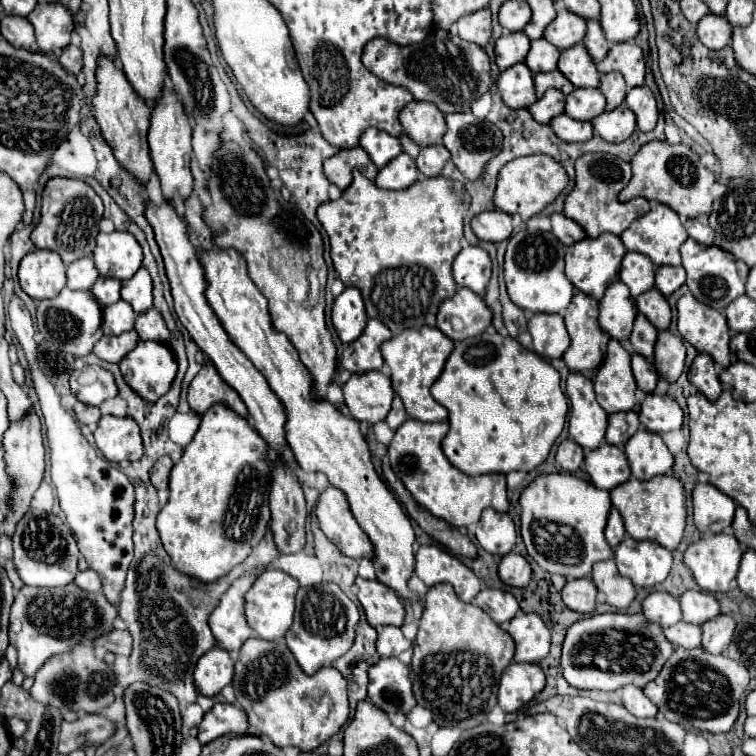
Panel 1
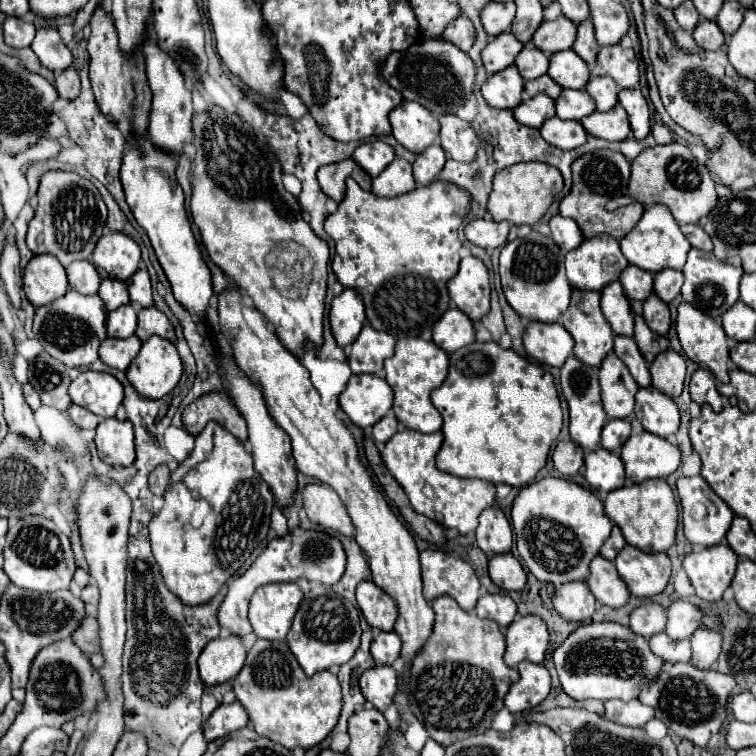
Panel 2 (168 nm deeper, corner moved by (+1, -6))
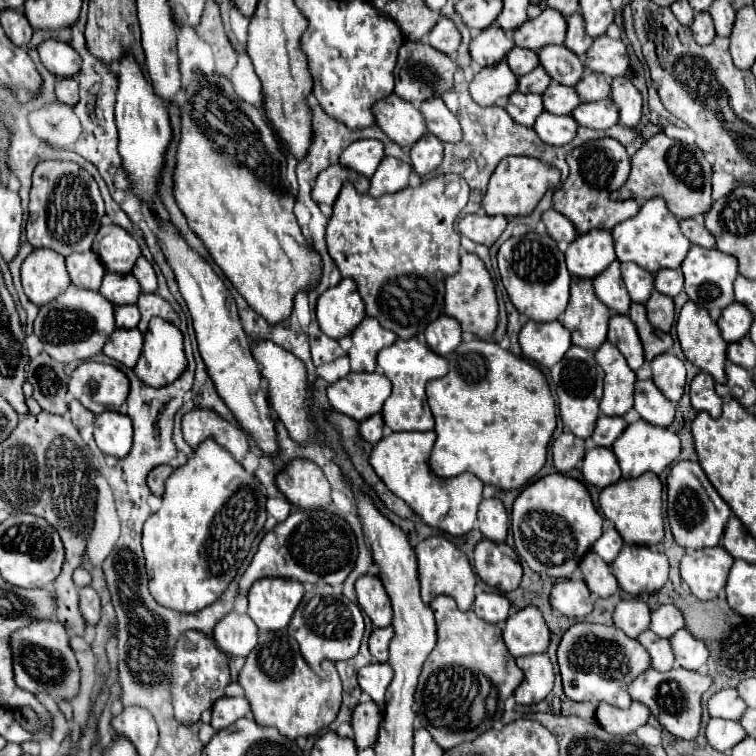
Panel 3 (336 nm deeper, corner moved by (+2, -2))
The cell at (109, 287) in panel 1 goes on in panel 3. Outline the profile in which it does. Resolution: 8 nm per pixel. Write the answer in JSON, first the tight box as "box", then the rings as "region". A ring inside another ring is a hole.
{"box":[99,272,141,306],"region":[[[107,272],[99,292],[109,302],[113,302],[115,306],[121,306],[121,304],[135,304],[139,294],[141,294],[141,288],[139,288],[137,278],[133,274],[111,274],[111,272]]]}

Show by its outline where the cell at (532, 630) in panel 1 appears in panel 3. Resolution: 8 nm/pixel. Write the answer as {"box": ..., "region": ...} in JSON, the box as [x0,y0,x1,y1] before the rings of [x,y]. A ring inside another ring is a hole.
{"box":[503,606,549,658],"region":[[[525,606],[505,620],[503,640],[515,658],[541,654],[549,648],[549,628],[535,606]]]}

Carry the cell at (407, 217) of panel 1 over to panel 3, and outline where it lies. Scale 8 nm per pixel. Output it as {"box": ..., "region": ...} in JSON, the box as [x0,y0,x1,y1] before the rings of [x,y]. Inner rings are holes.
{"box":[325,174,467,338],"region":[[[445,174],[421,182],[417,188],[403,188],[401,192],[385,194],[381,198],[359,194],[351,184],[343,184],[333,204],[333,216],[325,234],[329,256],[335,260],[343,278],[355,280],[357,290],[367,306],[367,316],[377,318],[383,328],[393,330],[399,338],[417,336],[429,322],[439,318],[443,310],[443,282],[459,268],[459,234],[455,232],[455,220],[457,214],[467,206],[467,200],[467,182],[457,174]],[[451,182],[459,184],[459,192],[455,196],[445,194],[447,184]]]}

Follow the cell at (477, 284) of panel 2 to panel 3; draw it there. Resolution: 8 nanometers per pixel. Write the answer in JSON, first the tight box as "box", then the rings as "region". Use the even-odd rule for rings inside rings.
{"box":[443,254,497,340],"region":[[[461,254],[461,268],[457,274],[447,276],[445,280],[445,304],[443,304],[443,312],[451,318],[455,318],[463,332],[471,332],[477,338],[485,340],[489,338],[495,328],[497,328],[497,296],[495,296],[495,288],[491,282],[491,276],[485,268],[485,264],[479,260],[479,256],[475,254]]]}

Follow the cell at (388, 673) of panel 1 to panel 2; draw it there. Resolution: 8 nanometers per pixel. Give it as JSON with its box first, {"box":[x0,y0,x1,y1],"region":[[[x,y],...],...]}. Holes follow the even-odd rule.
{"box":[360,666,398,712],"region":[[[374,666],[360,676],[360,688],[364,698],[384,712],[398,692],[398,672],[392,666]]]}

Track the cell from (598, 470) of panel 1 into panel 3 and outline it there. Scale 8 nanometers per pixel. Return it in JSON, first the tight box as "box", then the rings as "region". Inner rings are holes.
{"box":[583,448,621,488],"region":[[[591,448],[583,458],[583,478],[599,488],[605,488],[621,478],[621,470],[617,458],[611,448]]]}

